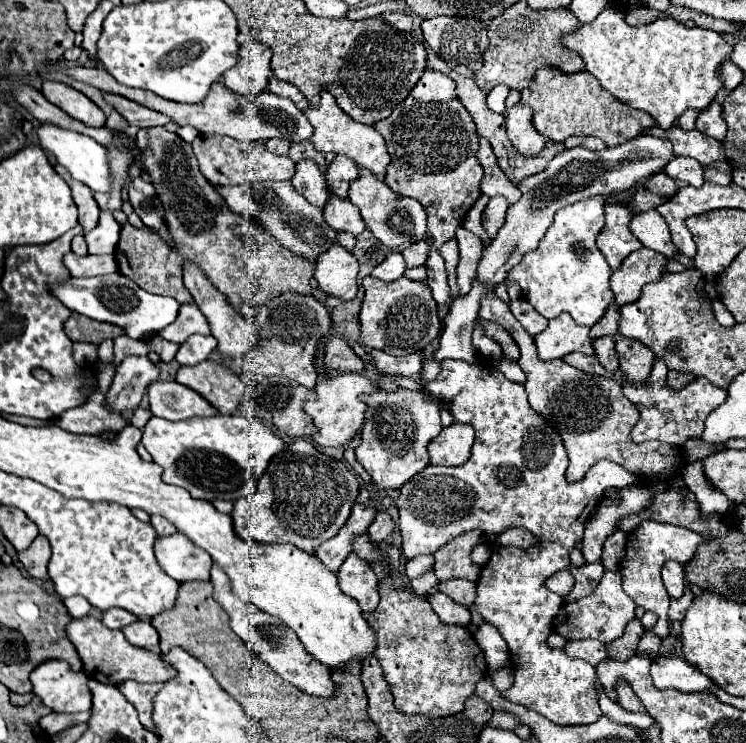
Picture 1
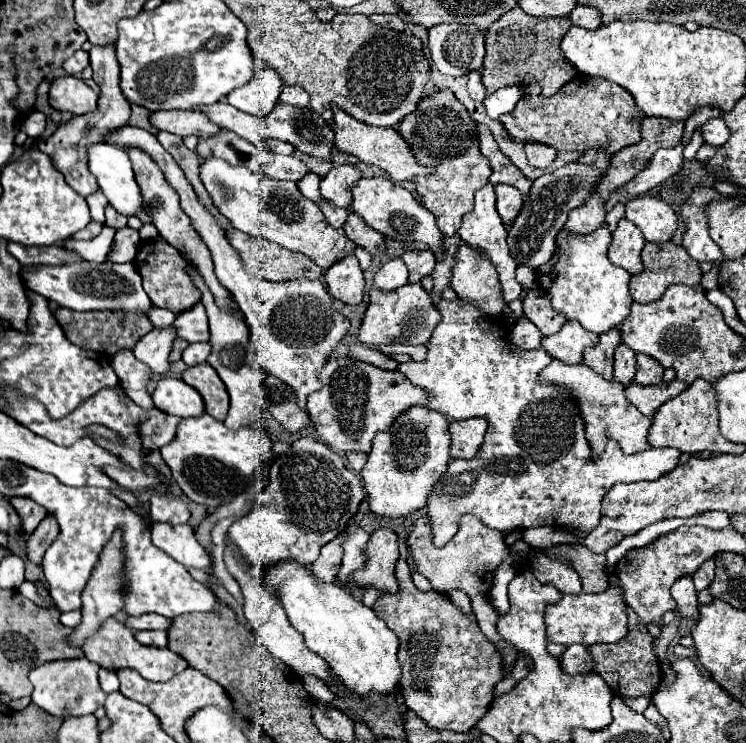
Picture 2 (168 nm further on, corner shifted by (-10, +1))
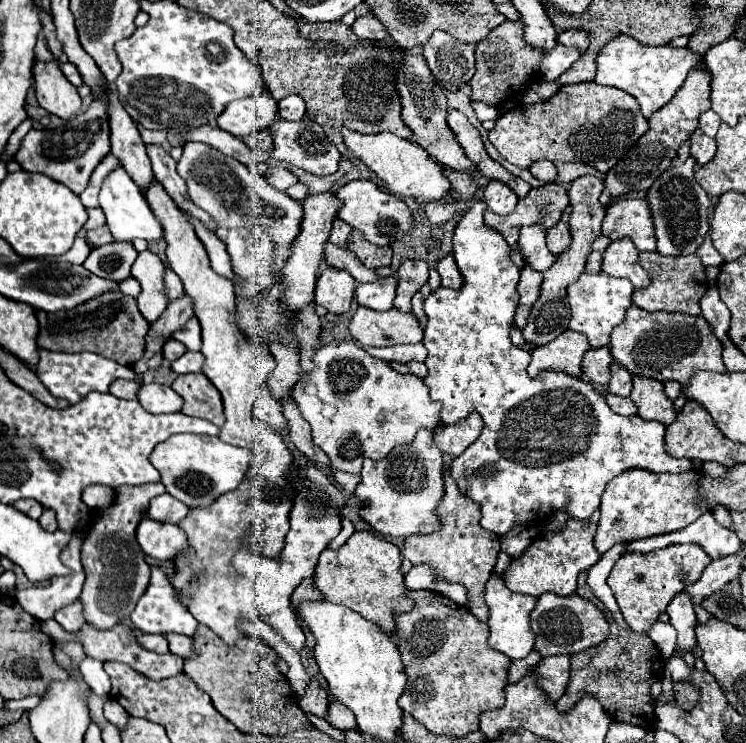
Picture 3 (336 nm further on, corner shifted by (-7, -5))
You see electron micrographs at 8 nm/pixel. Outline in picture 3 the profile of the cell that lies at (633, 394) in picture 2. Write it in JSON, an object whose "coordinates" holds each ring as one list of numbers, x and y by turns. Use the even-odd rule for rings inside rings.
{"coordinates":[[607,393,605,399,607,399,609,407,611,407,615,413,619,413,619,415,637,415,637,407,635,407,635,403,631,403,629,397,619,397,619,395]]}

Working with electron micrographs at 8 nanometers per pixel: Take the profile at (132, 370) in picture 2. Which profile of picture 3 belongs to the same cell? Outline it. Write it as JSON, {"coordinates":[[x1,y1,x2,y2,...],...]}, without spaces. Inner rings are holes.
{"coordinates":[[115,379,111,383,109,393,119,399,137,399,137,393,141,387,143,387,141,379]]}

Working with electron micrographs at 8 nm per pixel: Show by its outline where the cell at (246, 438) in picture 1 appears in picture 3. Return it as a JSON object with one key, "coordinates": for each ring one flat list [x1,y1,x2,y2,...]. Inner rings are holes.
{"coordinates":[[193,433,171,435,165,443,159,443,151,453,151,463,161,473,161,483,167,487,167,493,191,509,209,507,217,497,235,491,247,475,251,459,251,449,223,443,219,437]]}

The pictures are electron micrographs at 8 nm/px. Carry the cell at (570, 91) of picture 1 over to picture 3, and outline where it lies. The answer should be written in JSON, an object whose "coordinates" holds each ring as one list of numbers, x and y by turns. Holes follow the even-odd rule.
{"coordinates":[[589,81,589,83,559,87,559,91,549,101,543,101,543,103,515,105,513,109,505,111,499,117,495,129,489,131,489,141,509,163,517,167,529,167,531,163,539,159,549,159,553,163,555,161,577,161,577,163,587,161,597,171,607,173,625,155,625,151,629,151,629,147,645,133,647,133,647,119,641,115,639,103,631,95,625,95,625,91,617,91,613,87,603,87,603,85,597,85,595,81]]}

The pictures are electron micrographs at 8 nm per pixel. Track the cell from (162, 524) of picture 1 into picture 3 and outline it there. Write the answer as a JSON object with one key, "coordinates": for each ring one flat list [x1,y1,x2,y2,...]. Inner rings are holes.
{"coordinates":[[163,493,161,497,153,497,147,509,147,515,161,523,179,523,187,513,189,513,189,507,185,507,169,493]]}

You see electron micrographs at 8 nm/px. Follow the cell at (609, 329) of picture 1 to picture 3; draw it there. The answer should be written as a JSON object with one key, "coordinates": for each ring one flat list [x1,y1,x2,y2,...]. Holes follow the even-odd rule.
{"coordinates":[[599,347,599,349,589,349,583,355,583,375,591,381,591,383,599,383,599,385,607,385,611,381,611,365,613,357,609,347]]}

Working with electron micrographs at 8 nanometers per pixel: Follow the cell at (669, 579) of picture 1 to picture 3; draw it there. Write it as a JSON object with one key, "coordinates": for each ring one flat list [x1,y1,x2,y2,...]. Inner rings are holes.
{"coordinates":[[681,591,673,597,673,601,667,605,667,613,671,617,671,625,677,629,677,645,679,649,691,651,695,647,695,611,693,601,687,595,687,591]]}

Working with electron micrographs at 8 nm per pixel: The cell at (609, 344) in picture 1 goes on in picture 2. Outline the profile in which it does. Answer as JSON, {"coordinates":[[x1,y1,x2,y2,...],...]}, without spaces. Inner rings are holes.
{"coordinates":[[624,343,614,353,614,379,622,385,630,385,636,373,636,353,628,349]]}

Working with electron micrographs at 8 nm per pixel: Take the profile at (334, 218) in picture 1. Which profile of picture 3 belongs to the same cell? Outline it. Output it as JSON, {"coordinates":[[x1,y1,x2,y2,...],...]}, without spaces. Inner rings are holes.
{"coordinates":[[351,231,347,249,353,251,361,259,361,263,369,269,391,265,391,255,393,255,391,247,379,247,379,245,365,241,365,235,361,231]]}

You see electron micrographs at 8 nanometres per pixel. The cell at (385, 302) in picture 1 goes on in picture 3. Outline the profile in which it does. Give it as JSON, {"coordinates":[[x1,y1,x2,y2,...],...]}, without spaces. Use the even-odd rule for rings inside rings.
{"coordinates":[[359,307,351,319,349,325,351,335,357,343,363,347,387,347,387,345,401,345,401,343,419,343,423,339,423,327,419,325,419,319,413,313,399,311,397,307,391,307,389,311,377,313,369,307]]}

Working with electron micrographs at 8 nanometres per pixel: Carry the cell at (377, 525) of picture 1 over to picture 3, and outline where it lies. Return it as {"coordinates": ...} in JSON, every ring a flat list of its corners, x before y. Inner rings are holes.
{"coordinates":[[355,531,337,551,325,549,315,569,315,585,327,601,357,611,365,619,377,623,385,633,395,629,395,613,413,607,413,599,405,597,399,547,371,531]]}

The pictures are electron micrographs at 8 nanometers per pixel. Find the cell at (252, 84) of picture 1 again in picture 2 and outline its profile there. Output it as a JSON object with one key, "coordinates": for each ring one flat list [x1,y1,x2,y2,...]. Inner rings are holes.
{"coordinates":[[256,63,256,75,252,77,252,81,232,91,228,95,228,103,254,117,266,117,278,103,282,85,284,83,280,81,278,73,272,67]]}

